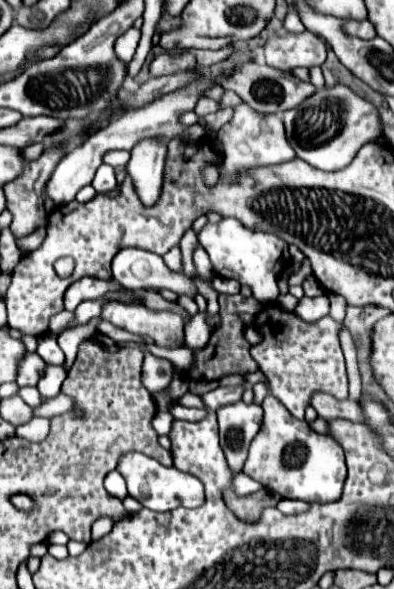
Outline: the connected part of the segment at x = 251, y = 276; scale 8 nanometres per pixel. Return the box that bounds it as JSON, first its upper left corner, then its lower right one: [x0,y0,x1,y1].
[199,218,291,304]

